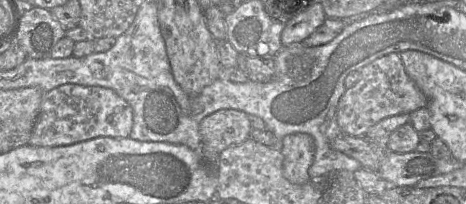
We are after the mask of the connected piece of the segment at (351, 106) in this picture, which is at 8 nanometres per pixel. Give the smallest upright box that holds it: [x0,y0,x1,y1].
[336,53,427,137]

